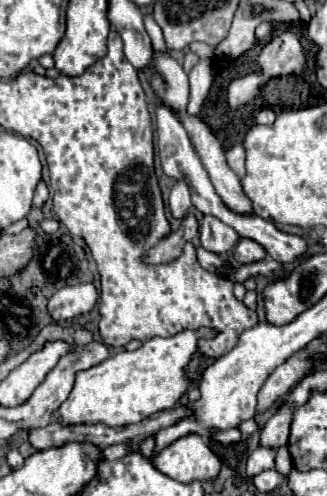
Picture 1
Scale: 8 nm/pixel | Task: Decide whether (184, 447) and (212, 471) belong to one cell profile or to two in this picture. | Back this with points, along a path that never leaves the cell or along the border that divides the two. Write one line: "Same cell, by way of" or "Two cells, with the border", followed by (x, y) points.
Same cell, by way of (203, 454)

